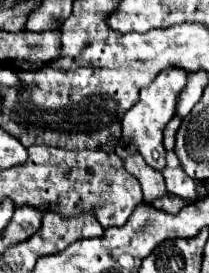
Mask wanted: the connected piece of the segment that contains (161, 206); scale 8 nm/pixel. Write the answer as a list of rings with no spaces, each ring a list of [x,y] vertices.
[[[166,194],[166,196],[158,198],[158,200],[152,200],[150,206],[158,208],[158,210],[164,210],[168,214],[176,214],[178,210],[182,210],[186,206],[186,200],[182,200],[180,196],[174,196],[174,194]]]

